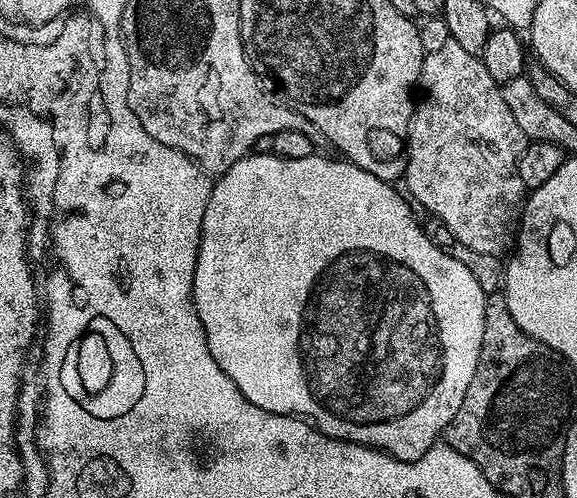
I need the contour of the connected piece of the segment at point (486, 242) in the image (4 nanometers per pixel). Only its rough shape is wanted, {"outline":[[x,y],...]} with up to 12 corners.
{"outline":[[424,54],[406,194],[506,256],[529,140],[480,56]]}

